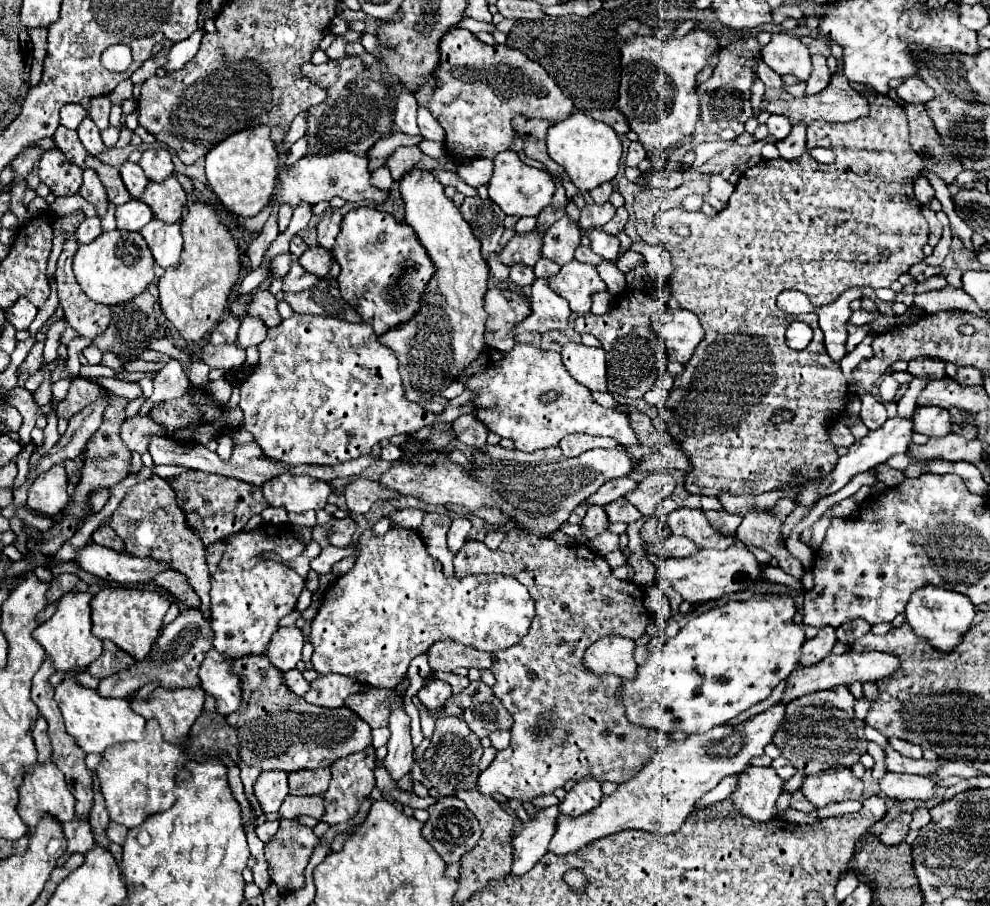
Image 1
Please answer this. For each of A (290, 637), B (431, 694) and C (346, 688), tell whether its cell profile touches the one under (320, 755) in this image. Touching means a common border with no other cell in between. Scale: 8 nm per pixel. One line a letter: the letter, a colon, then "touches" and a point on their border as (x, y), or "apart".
A: touches (273, 664)
B: apart
C: touches (322, 706)

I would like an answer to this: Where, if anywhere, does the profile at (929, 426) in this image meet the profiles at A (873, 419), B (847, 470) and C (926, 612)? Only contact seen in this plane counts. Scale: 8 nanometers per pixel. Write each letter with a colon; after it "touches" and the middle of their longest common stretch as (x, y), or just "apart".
A: apart
B: touches (912, 424)
C: apart

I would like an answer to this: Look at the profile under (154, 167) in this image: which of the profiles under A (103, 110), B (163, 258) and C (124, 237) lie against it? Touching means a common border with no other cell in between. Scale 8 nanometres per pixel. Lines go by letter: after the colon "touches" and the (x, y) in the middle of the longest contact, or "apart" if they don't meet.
A: apart
B: apart
C: apart

